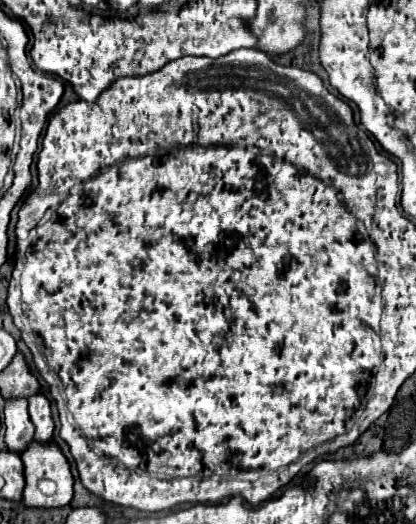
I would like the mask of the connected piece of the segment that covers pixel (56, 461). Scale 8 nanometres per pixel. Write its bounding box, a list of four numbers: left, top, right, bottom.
[22,440,72,508]

